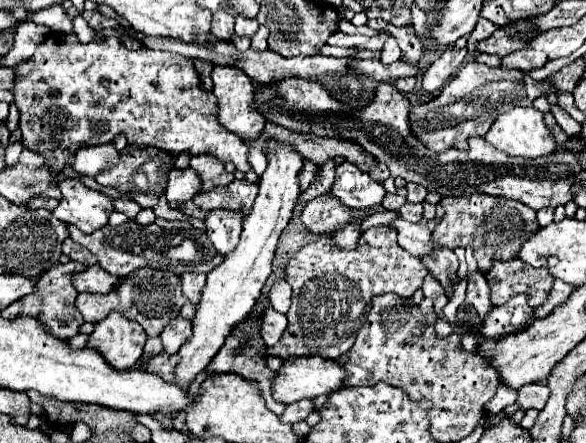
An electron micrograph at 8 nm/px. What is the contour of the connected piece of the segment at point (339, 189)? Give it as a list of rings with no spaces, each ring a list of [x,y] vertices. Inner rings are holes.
[[[344,161],[336,165],[336,179],[332,185],[332,193],[348,207],[368,209],[382,205],[386,189],[382,181],[372,179],[356,165]]]

